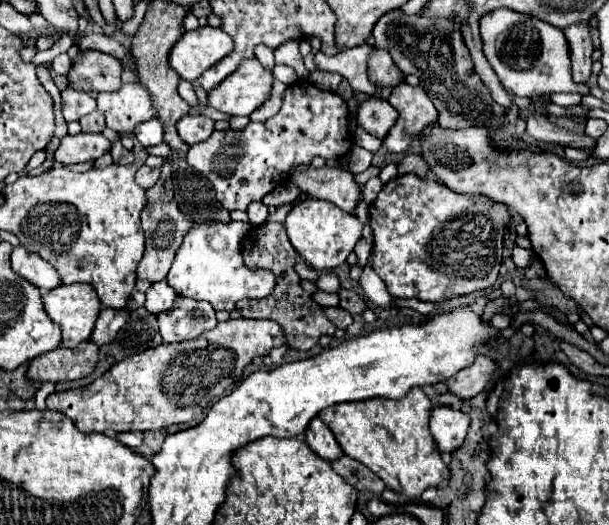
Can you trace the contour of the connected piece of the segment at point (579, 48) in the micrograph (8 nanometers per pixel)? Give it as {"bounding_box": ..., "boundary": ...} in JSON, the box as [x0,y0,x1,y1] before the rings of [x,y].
{"bounding_box":[563,24,593,82],"boundary":[[[575,24],[575,26],[567,26],[563,32],[571,48],[573,82],[587,82],[591,76],[591,54],[593,54],[589,26]]]}

